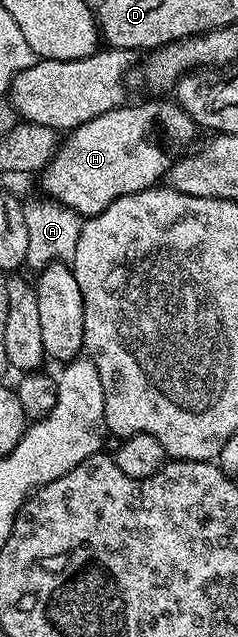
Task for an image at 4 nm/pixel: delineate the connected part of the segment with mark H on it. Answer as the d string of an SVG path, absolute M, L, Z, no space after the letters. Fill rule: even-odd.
M177 101L130 105L104 112L104 116L80 124L61 139L54 159L40 174L45 197L83 216L102 214L120 196L157 187L174 163L195 145L195 124Z

